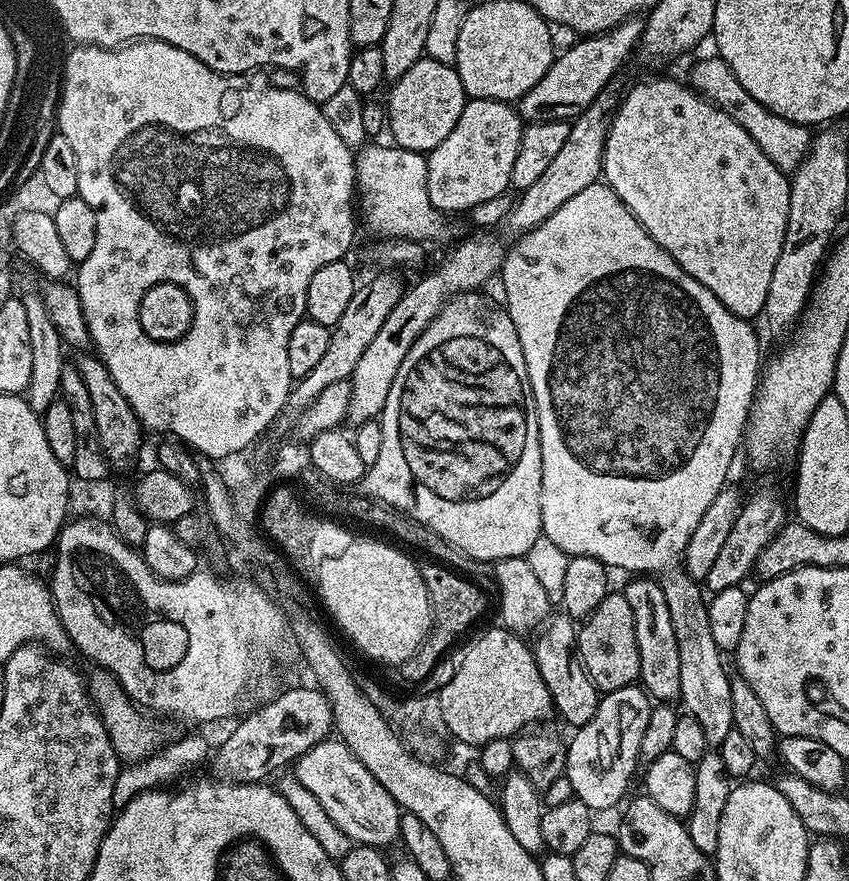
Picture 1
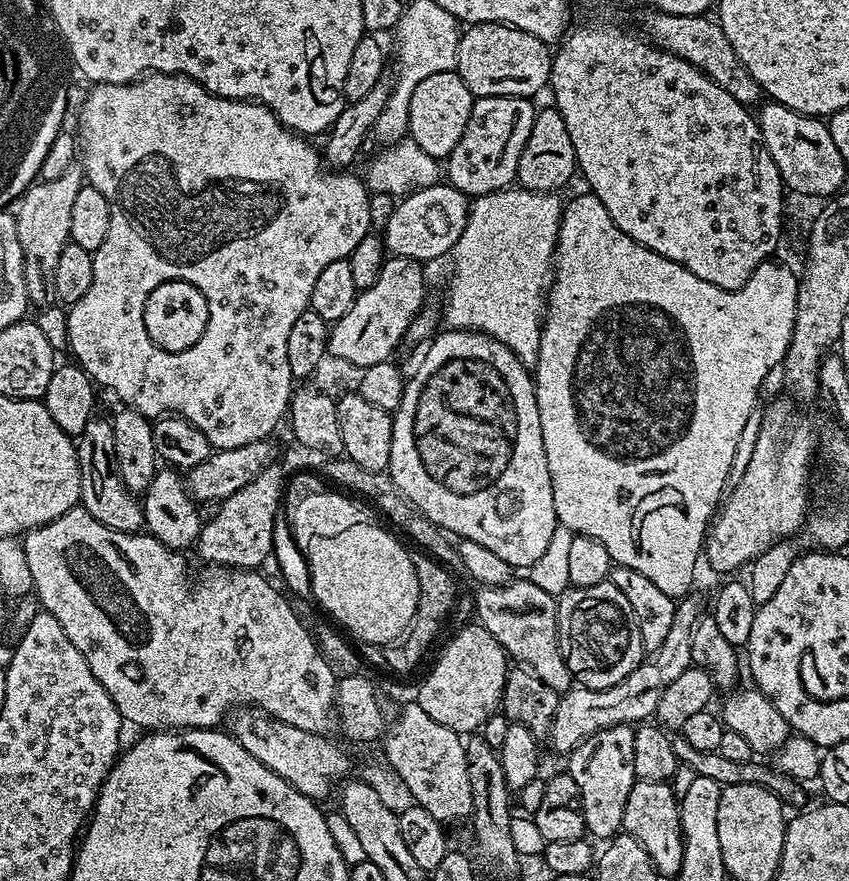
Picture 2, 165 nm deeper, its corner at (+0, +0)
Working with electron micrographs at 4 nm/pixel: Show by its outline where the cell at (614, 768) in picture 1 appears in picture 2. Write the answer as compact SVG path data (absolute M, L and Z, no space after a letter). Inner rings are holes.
M631 724L610 726L586 738L567 757L566 771L578 782L584 807L584 826L589 837L597 836L600 842L617 835L624 826L626 798L636 784L634 770L634 734Z

